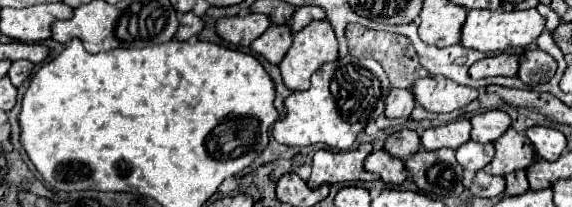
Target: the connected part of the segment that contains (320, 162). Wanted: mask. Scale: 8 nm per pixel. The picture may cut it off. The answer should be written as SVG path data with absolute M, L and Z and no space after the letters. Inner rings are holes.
M363 143L353 151L331 151L319 149L313 157L313 173L307 181L311 189L323 183L341 183L341 181L373 181L375 173L367 173L363 167L365 157L371 153L371 145Z

